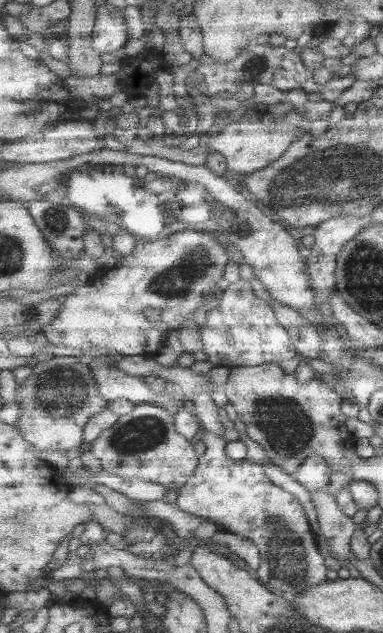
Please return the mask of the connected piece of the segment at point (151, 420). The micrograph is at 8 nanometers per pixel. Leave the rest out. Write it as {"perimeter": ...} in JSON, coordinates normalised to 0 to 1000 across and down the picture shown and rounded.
{"perimeter":[[[368,637],[347,652],[311,659],[311,665],[269,681],[258,694],[238,703],[253,728],[269,731],[279,750],[305,750],[316,757],[368,757],[420,766],[431,776],[473,776],[525,738],[525,722],[509,716],[509,697],[483,694],[462,684],[457,659],[405,637]]]}

